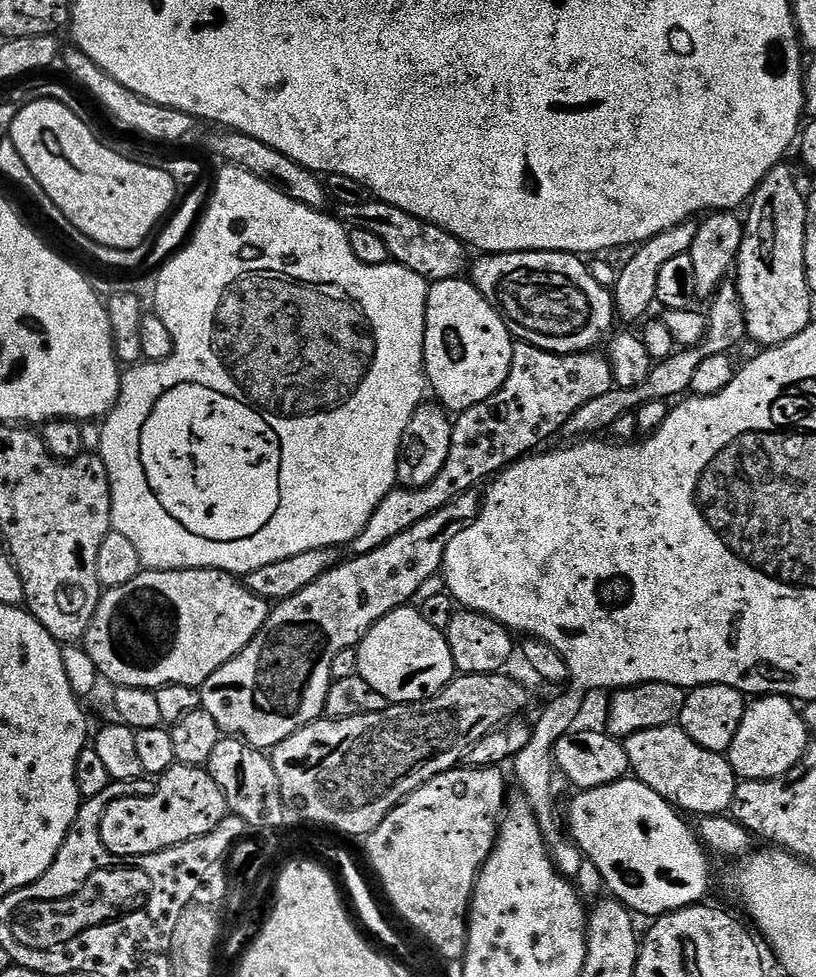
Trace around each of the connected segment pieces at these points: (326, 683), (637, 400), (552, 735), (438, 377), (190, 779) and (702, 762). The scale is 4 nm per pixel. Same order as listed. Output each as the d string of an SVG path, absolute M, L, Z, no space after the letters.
M470 491L462 494L458 498L454 498L454 502L450 502L446 506L442 506L442 510L438 510L434 514L422 518L422 522L410 526L410 530L406 530L402 534L390 538L378 550L374 550L365 556L352 556L351 558L345 559L343 562L337 564L335 568L330 569L326 574L322 574L322 578L310 582L310 586L298 590L298 594L279 601L269 611L266 622L262 626L259 634L235 658L230 662L226 662L218 670L214 670L214 674L210 674L210 678L206 678L206 682L201 684L198 689L200 693L200 707L206 710L206 714L211 714L214 717L214 722L218 722L221 733L227 734L232 738L245 740L251 748L271 750L280 745L286 738L290 738L290 734L294 734L299 728L304 728L307 724L313 724L316 720L321 719L325 715L328 692L333 683L330 666L334 666L335 656L347 648L356 648L374 624L378 623L383 616L390 614L396 608L405 607L411 601L412 595L418 589L418 586L422 585L422 582L431 576L437 575L443 569L446 546L450 546L450 542L454 542L454 538L458 538L458 534L462 534L462 530L470 527L475 522L476 516L480 513L482 500L479 495L476 495L477 493L475 491Z
M725 282L721 284L720 289L712 296L710 307L712 309L707 309L706 312L708 333L704 335L704 341L698 347L676 350L666 359L655 361L646 382L642 382L638 386L633 388L613 386L610 390L606 390L606 394L586 402L586 406L578 406L578 410L574 410L574 414L570 414L570 418L564 423L563 435L576 436L572 438L592 438L597 434L607 433L618 418L621 418L627 412L635 412L646 402L654 402L655 400L672 402L683 397L691 389L694 382L694 373L698 371L698 366L706 358L710 358L714 354L731 353L733 351L731 348L740 339L743 341L746 336L744 311L735 283Z
M570 680L569 684L562 691L559 691L562 693L545 706L536 724L533 723L531 727L530 742L523 747L523 750L512 761L516 780L521 788L519 788L519 791L523 794L535 815L539 833L542 834L544 845L551 854L551 861L554 862L555 868L562 876L571 880L577 879L576 876L581 872L584 864L586 866L586 860L580 849L565 834L561 823L559 826L556 822L554 798L552 796L553 780L556 779L556 767L552 748L557 744L559 738L571 732L572 723L581 711L588 690L589 688L583 685L582 681Z
M471 279L437 280L428 289L424 330L427 387L449 413L459 414L486 402L510 374L514 341L502 318L482 298Z
M175 763L170 770L166 770L159 776L155 784L156 789L149 796L141 794L118 798L111 800L106 806L106 814L102 814L100 823L100 837L106 850L110 850L110 854L126 858L158 854L162 850L173 848L182 842L190 842L194 838L202 838L206 834L210 834L210 830L214 830L214 826L218 826L218 822L222 822L230 815L226 806L226 798L222 798L222 790L218 790L218 782L214 782L214 778L210 778L207 767Z
M667 724L661 728L642 730L627 737L623 741L623 745L628 755L628 767L631 775L635 779L641 780L646 786L650 786L650 790L654 790L681 813L693 812L696 818L703 818L722 816L731 809L734 802L734 790L738 783L738 777L735 770L732 769L732 763L729 762L727 755L711 752L698 746L698 742L694 742L694 738L690 738L690 734L686 734L683 728L676 724Z

